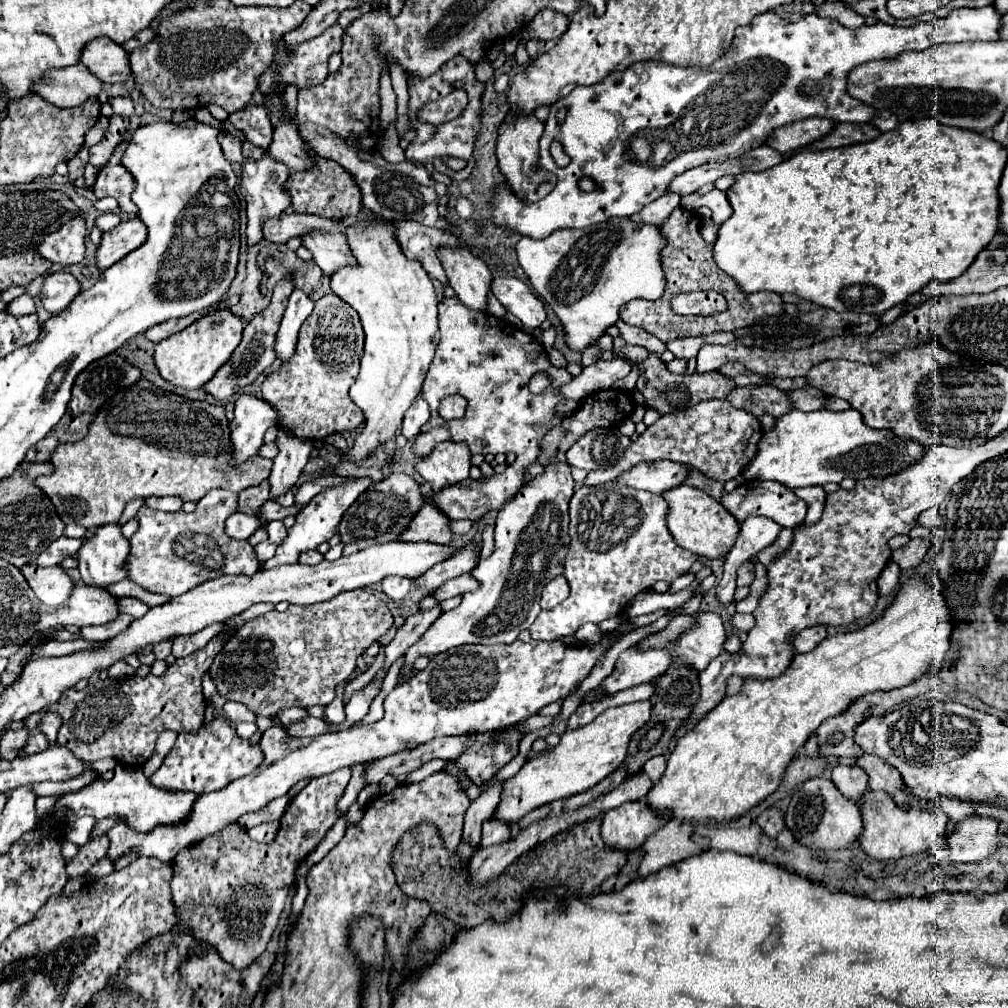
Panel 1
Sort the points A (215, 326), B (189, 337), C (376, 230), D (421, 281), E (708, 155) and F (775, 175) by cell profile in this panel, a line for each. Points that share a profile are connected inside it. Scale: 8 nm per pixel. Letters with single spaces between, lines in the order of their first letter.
A B
C D
E
F

